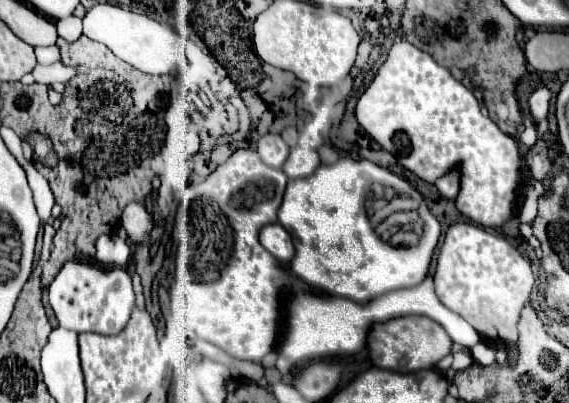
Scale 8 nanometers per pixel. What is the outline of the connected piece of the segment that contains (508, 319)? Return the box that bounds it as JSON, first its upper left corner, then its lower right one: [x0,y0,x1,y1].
[433,223,535,343]

